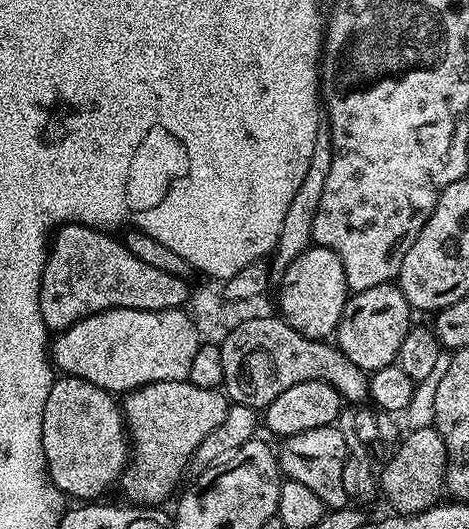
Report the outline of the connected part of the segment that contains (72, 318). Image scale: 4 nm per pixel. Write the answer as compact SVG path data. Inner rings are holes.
M63 223L53 232L40 285L40 313L47 332L66 331L87 315L111 311L117 307L137 311L176 311L187 306L192 287L186 284L187 280L183 276L162 272L148 265L134 256L122 241L117 238L114 240L106 233L97 227L85 227L82 223Z

